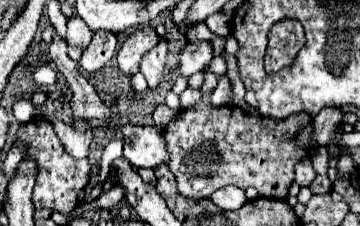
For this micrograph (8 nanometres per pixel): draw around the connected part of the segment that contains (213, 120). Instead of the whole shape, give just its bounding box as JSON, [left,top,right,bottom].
[165,95,311,201]

